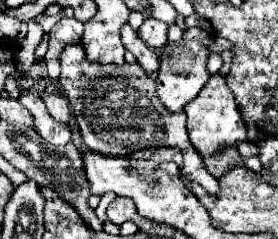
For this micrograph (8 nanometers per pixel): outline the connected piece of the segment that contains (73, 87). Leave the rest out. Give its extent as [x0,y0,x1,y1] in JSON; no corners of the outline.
[60,42,218,194]

